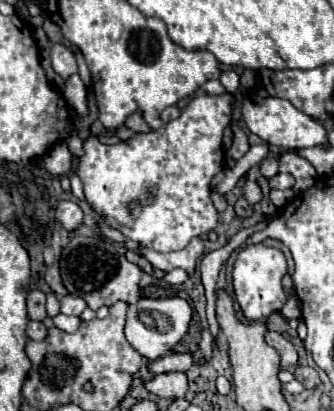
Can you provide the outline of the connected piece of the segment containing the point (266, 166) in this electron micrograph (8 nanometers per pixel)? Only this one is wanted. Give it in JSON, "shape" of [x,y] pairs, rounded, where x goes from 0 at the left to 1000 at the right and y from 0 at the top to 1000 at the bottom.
{"shape":[[[802,377],[784,397],[778,397],[778,416],[784,416],[784,426],[790,431],[820,431],[826,421],[832,421],[832,387],[826,382],[814,382],[814,377]]]}

